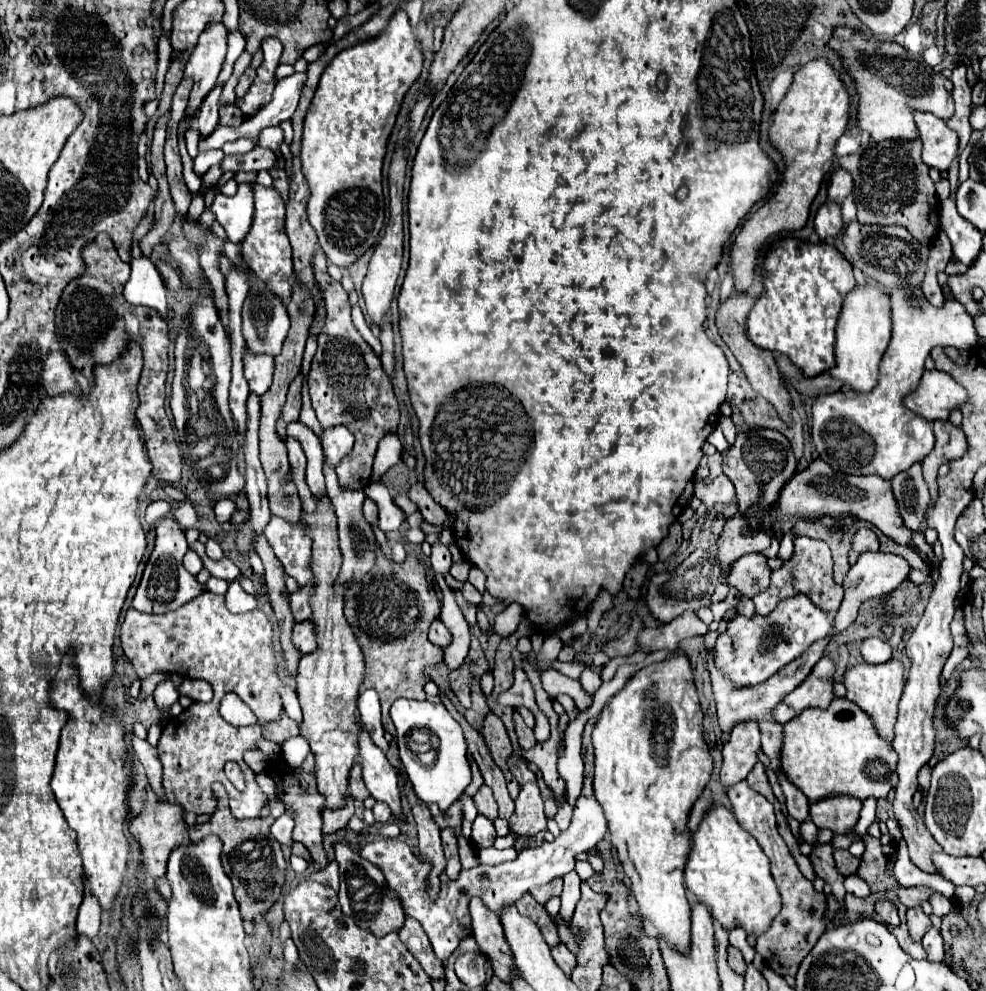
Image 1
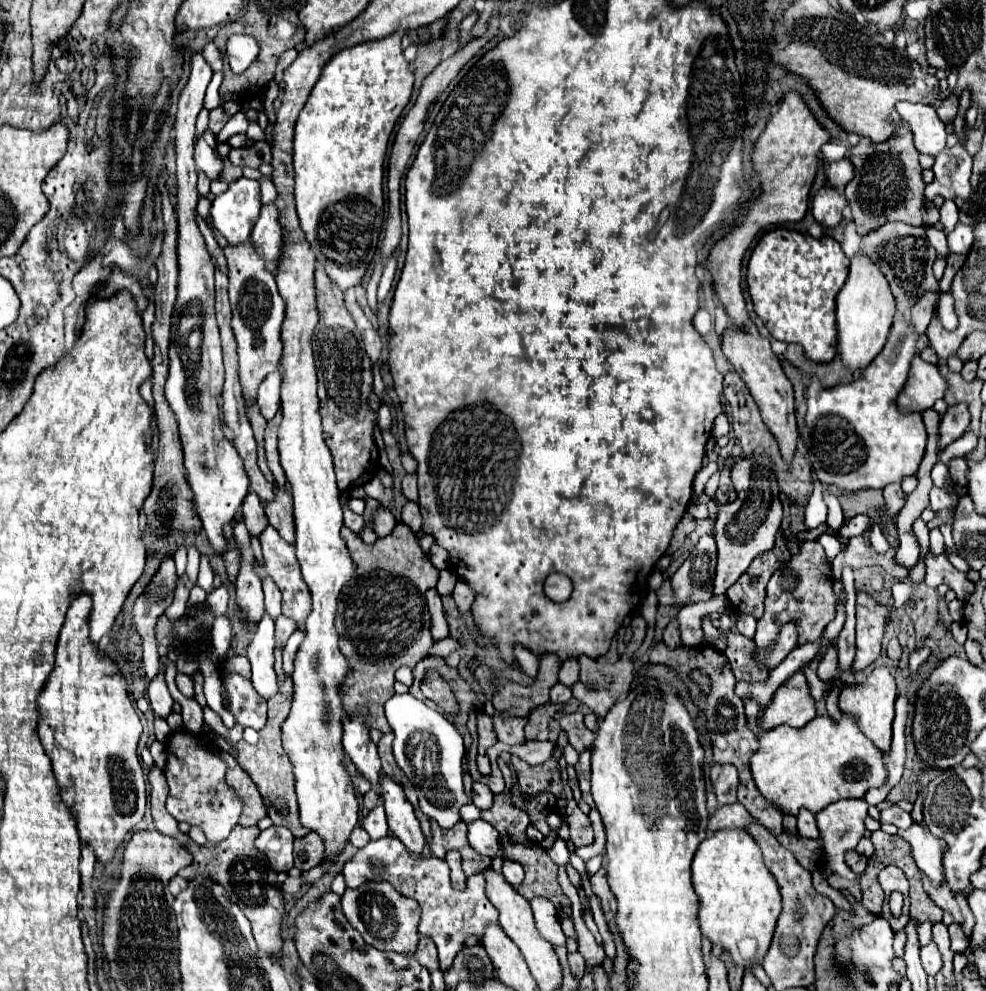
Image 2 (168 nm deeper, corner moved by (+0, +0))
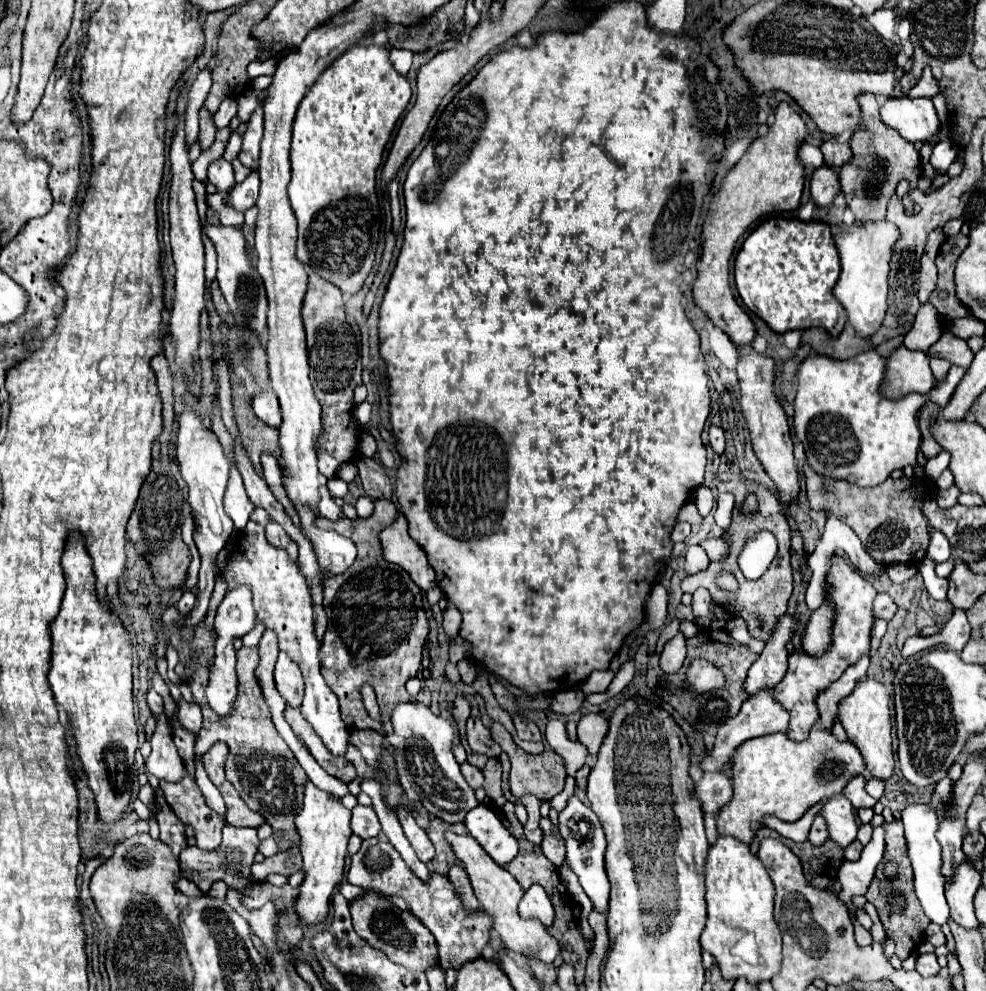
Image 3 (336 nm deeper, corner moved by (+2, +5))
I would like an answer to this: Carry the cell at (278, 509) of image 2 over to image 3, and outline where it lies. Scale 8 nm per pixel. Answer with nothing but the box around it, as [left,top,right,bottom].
[266,522,298,560]

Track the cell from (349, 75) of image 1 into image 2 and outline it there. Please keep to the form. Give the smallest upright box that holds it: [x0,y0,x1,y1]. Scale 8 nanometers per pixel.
[293,31,414,291]

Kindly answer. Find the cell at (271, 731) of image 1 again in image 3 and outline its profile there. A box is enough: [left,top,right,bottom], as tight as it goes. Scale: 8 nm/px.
[190,648,308,850]

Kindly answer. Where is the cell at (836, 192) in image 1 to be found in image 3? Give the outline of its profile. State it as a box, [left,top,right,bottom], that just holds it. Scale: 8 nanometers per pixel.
[820,138,852,170]

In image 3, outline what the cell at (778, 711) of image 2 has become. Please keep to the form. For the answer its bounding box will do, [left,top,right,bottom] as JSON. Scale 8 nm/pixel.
[700,690,788,772]

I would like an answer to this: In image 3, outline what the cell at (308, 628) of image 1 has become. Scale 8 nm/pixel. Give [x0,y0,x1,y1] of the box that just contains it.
[274,652,304,708]

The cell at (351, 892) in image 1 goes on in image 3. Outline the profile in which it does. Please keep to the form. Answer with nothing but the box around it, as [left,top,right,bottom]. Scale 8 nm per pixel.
[350,890,436,972]

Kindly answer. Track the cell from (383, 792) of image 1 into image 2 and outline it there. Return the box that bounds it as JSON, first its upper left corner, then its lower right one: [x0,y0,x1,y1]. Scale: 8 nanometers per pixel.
[380,773,426,853]

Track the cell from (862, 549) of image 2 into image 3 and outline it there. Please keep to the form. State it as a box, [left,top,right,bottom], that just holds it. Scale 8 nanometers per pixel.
[804,464,936,566]

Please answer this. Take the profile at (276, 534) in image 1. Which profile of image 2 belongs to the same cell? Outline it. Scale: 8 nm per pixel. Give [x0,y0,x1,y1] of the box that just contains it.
[260,525,310,629]

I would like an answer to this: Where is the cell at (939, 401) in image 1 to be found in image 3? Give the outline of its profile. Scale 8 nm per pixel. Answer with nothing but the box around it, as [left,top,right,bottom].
[880,344,936,400]

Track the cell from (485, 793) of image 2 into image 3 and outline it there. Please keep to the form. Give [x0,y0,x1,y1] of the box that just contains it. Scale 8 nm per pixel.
[460,762,484,790]

